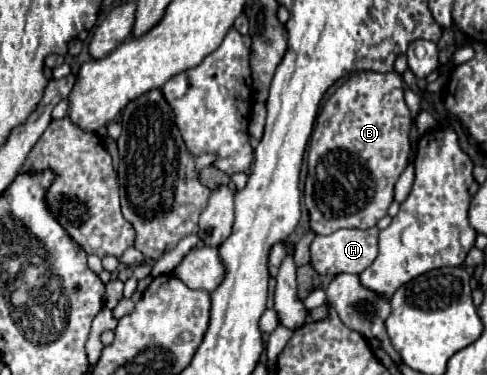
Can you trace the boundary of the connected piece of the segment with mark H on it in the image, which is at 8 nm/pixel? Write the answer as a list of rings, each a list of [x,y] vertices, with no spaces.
[[[378,228],[368,230],[340,229],[328,236],[316,235],[310,246],[310,263],[320,274],[333,274],[348,272],[360,274],[376,258],[378,254]]]

